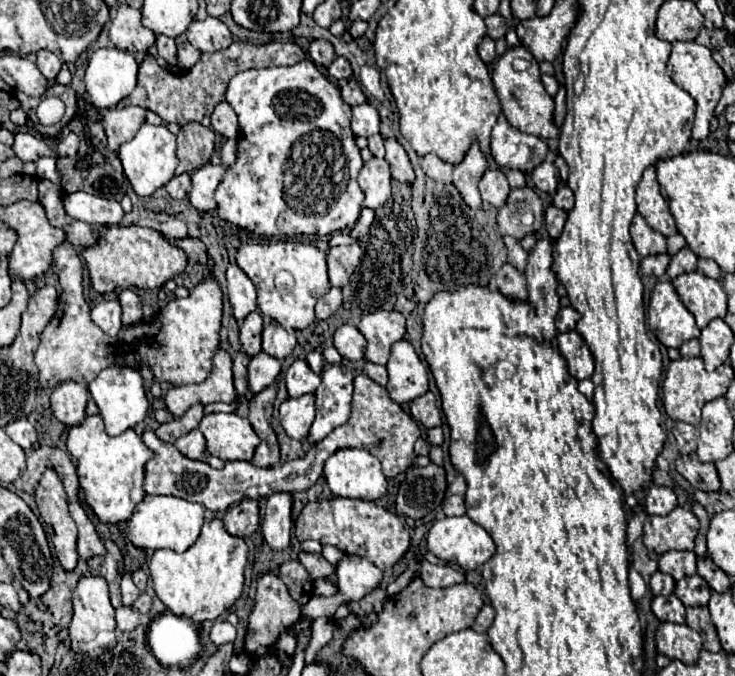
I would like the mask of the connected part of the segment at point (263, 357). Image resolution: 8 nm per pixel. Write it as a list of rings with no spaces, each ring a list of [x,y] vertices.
[[[260,352],[248,364],[248,376],[246,376],[248,390],[252,394],[262,392],[270,384],[274,384],[278,374],[280,374],[280,362],[276,358],[272,358],[272,356],[268,356],[266,352]]]

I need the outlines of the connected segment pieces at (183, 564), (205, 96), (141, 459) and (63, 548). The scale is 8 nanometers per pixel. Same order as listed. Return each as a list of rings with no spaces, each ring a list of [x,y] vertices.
[[[218,518],[204,522],[196,544],[186,552],[178,554],[172,550],[156,550],[152,554],[148,568],[154,592],[164,606],[178,616],[186,616],[194,622],[216,620],[242,594],[246,554],[246,542],[226,534],[226,528]]]
[[[234,42],[226,50],[214,52],[214,54],[202,54],[200,60],[194,64],[194,68],[186,72],[170,72],[166,68],[160,68],[156,60],[148,54],[138,70],[137,86],[130,96],[122,99],[117,108],[125,108],[130,104],[148,108],[156,112],[166,124],[176,122],[184,126],[190,120],[200,122],[204,116],[210,116],[214,108],[224,102],[226,86],[232,76],[236,76],[242,70],[248,68],[266,68],[266,66],[294,66],[304,60],[304,52],[294,42],[270,42],[270,44],[250,44],[250,42]]]
[[[88,416],[82,424],[68,428],[66,438],[68,452],[76,458],[80,486],[86,494],[88,506],[94,510],[100,522],[116,524],[120,520],[128,520],[136,508],[136,504],[146,496],[142,490],[144,480],[144,464],[152,458],[150,448],[142,442],[142,438],[130,428],[120,436],[108,436],[104,432],[102,418]]]
[[[52,466],[46,468],[46,472],[42,474],[42,478],[36,486],[34,498],[36,498],[40,518],[48,526],[48,534],[52,538],[60,564],[64,566],[64,570],[74,570],[74,566],[78,562],[76,526],[68,512],[68,502],[66,502],[66,492],[64,492],[62,480],[58,478],[58,474]]]

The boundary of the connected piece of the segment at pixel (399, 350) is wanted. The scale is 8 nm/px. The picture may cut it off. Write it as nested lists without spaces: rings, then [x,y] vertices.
[[[400,340],[392,346],[386,390],[396,404],[408,404],[428,392],[428,368],[420,362],[412,344]]]

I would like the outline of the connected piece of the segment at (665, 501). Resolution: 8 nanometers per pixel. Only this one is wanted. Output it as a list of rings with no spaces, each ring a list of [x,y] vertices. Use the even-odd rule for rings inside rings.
[[[652,486],[648,496],[646,496],[646,512],[648,514],[668,514],[672,512],[674,508],[678,506],[678,500],[676,500],[676,494],[672,488],[666,488],[666,486]]]

